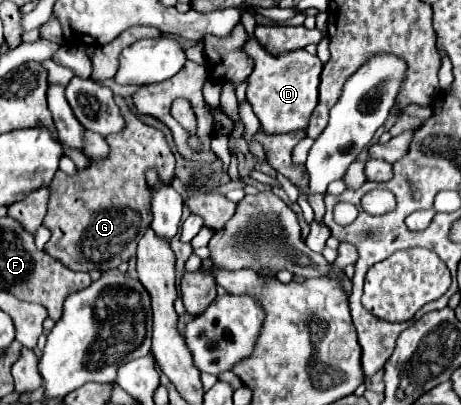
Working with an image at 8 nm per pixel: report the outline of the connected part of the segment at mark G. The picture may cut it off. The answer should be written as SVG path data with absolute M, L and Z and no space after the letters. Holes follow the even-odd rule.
M115 95L115 101L125 117L125 129L105 137L109 155L91 161L87 169L75 175L57 171L49 185L51 197L43 225L51 231L51 239L45 251L73 271L107 271L129 261L135 255L141 233L153 221L145 171L155 169L165 185L171 185L175 177L176 159L165 137L147 135L147 125L137 117L125 97ZM129 139L133 139L131 153Z

